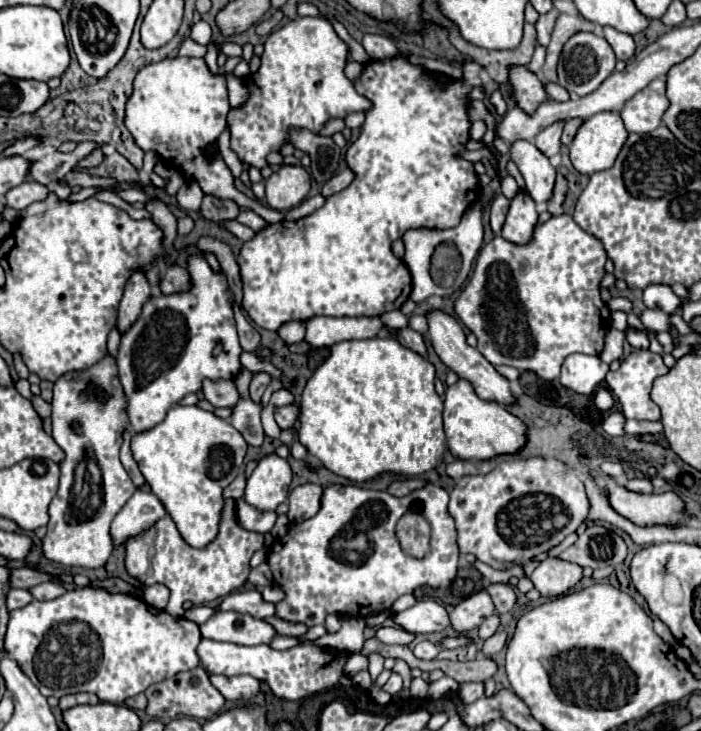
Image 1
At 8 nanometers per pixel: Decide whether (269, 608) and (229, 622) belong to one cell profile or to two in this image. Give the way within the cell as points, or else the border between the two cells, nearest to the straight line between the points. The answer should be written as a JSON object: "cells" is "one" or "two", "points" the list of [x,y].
{"cells":"two","points":[[219,607],[225,611],[248,613],[250,616],[265,620]]}

